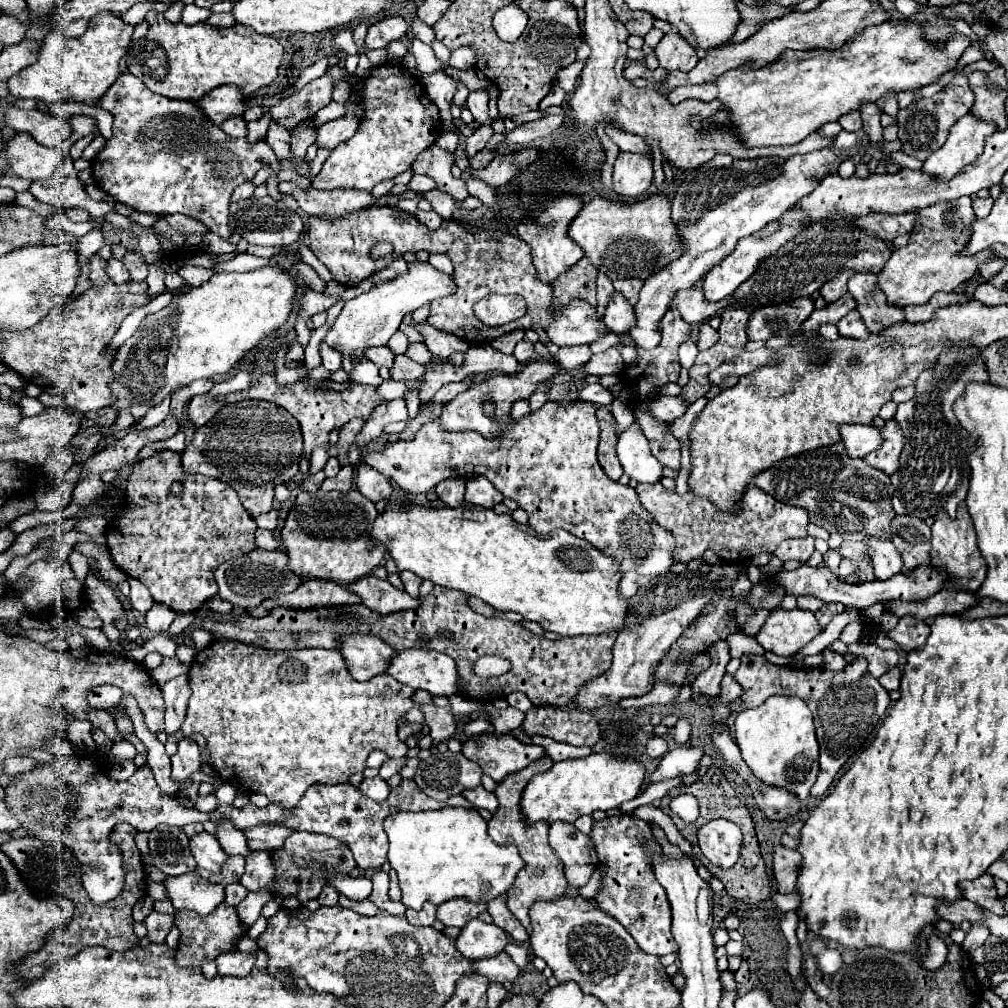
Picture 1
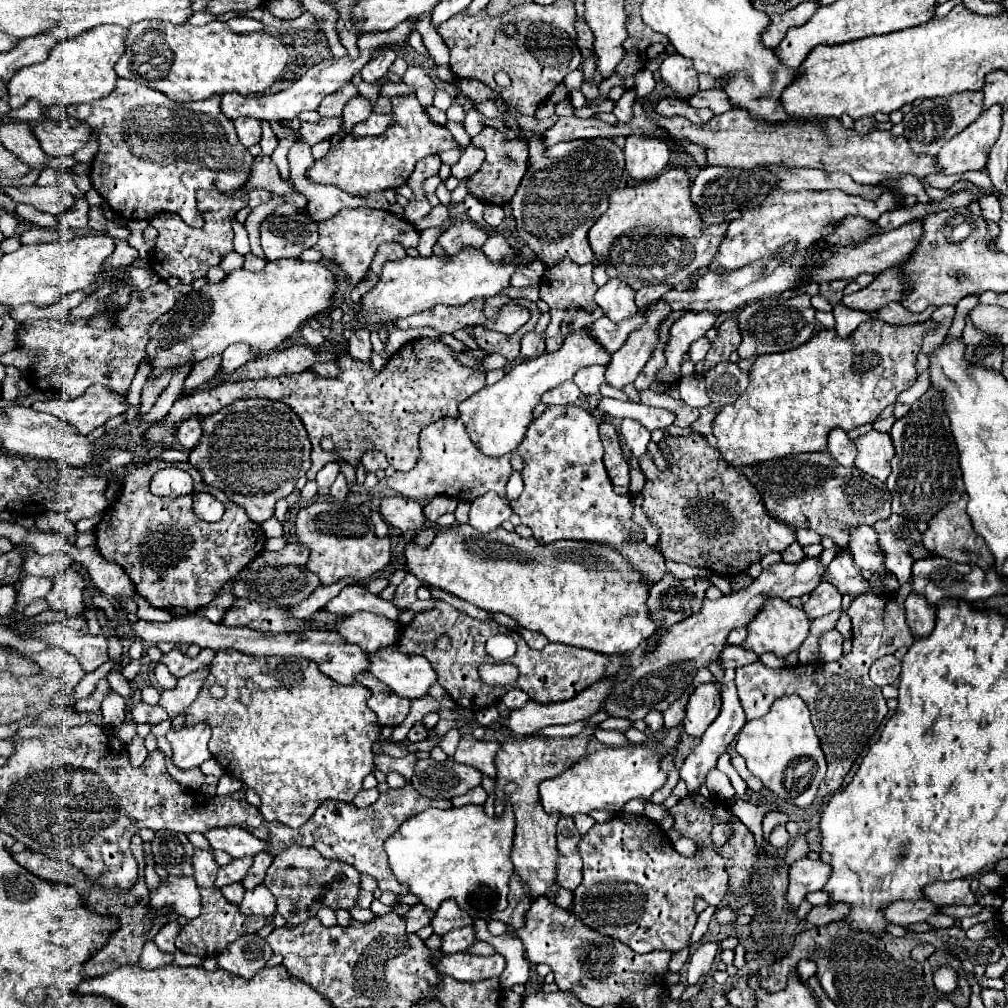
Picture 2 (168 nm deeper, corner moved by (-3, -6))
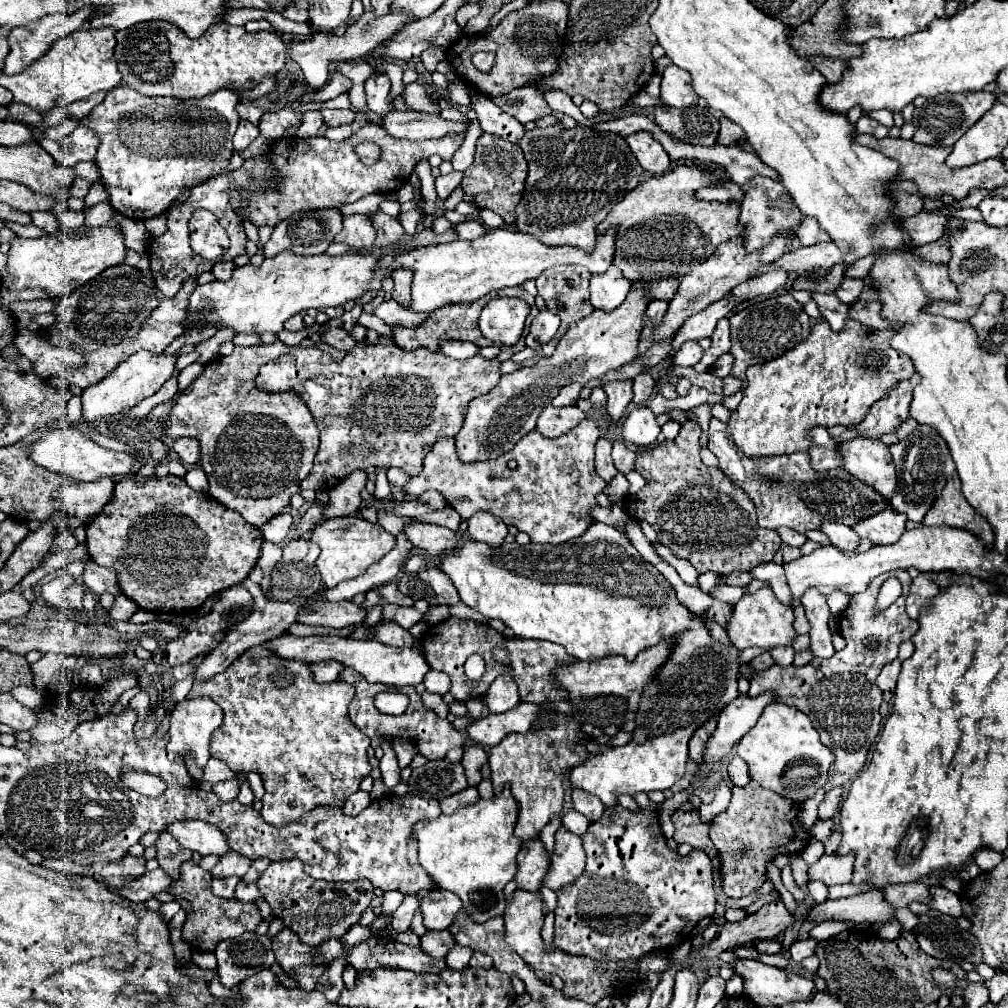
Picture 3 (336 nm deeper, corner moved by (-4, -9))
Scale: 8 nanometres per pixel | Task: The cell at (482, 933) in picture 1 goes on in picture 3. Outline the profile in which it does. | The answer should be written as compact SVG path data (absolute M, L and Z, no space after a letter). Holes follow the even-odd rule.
M429 930L419 940L421 940L421 950L425 950L425 954L429 954L429 956L433 956L437 960L445 958L447 950L455 944L449 930L441 930L441 932Z

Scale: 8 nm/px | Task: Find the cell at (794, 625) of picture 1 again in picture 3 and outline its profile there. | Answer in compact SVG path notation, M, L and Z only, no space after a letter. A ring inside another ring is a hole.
M761 588L755 594L745 592L733 606L731 620L727 622L727 636L739 650L745 650L749 646L761 646L767 650L775 646L789 646L797 636L793 630L793 610L791 606L779 602L771 588Z

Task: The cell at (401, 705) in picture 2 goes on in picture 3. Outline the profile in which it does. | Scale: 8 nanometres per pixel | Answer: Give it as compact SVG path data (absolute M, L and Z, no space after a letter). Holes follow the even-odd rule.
M345 668L341 672L341 678L343 682L355 686L355 698L351 700L349 704L349 718L353 720L353 724L369 738L375 738L375 736L393 736L393 738L405 738L405 740L413 740L419 754L429 758L429 760L437 760L437 758L445 758L445 754L455 748L455 746L465 746L467 744L467 738L453 728L453 724L445 718L437 718L437 714L433 714L433 710L425 708L423 702L421 702L421 696L415 692L413 686L403 686L403 688L397 688L397 692L403 692L409 696L409 708L401 714L401 716L389 716L389 714L381 714L377 712L377 708L373 706L373 696L377 692L393 692L393 690L387 690L385 684L369 684L365 682L365 678L361 678L361 674L357 674L353 668Z

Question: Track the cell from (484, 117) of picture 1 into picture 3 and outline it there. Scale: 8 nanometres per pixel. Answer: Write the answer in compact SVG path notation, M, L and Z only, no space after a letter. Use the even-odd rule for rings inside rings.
M485 132L477 140L475 160L463 172L461 186L463 186L465 194L471 196L479 208L489 208L495 214L499 214L507 226L515 226L515 208L521 202L523 190L525 190L525 178L527 178L527 160L519 148L519 144L507 142L499 136Z

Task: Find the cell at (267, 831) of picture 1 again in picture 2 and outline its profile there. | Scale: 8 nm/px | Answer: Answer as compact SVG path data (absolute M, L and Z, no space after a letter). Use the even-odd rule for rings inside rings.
M224 827L224 829L210 829L206 833L206 839L210 841L212 849L220 849L230 853L232 857L246 857L246 855L258 855L268 853L268 843L262 839L256 839L242 827Z

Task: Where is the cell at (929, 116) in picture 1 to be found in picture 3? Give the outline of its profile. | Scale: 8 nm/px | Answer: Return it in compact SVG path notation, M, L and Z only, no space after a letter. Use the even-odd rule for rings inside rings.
M981 90L981 94L941 94L935 98L929 98L921 108L915 108L913 112L913 124L917 128L913 140L919 144L943 144L953 146L993 104L995 94Z

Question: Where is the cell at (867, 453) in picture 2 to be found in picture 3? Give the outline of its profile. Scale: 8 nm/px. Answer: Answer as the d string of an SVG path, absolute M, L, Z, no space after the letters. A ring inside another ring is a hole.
M853 438L839 444L839 452L843 456L843 468L853 478L865 482L881 496L885 496L889 504L893 490L897 488L897 476L889 448L881 440Z

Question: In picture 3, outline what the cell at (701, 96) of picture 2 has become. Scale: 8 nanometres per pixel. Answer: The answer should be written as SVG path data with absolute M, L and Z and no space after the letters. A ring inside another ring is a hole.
M721 118L721 132L717 142L731 146L731 144L737 144L737 138L743 138L743 130L735 122L729 122L729 118Z

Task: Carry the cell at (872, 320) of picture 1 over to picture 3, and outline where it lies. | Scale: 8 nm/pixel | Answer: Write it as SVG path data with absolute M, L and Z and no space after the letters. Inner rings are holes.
M843 276L843 282L841 282L841 284L839 284L839 288L835 290L835 296L837 296L843 304L851 306L851 304L859 298L859 294L861 294L863 286L865 286L865 284L863 284L863 280Z

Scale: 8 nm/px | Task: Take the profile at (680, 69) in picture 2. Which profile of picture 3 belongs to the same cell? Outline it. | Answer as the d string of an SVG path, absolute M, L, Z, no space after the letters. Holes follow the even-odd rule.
M675 64L667 66L661 82L661 98L667 106L673 106L673 108L687 108L697 104L699 96L693 90L691 74L687 74L683 68Z

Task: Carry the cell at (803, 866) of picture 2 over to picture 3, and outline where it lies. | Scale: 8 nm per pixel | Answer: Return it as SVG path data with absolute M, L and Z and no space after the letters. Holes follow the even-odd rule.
M853 852L845 856L823 854L813 866L809 866L809 878L821 880L827 886L847 884L851 882L851 874L853 874L853 860L855 860Z

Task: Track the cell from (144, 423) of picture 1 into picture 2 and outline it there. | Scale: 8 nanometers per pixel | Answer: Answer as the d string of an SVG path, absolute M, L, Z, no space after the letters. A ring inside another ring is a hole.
M216 355L214 357L208 357L200 363L196 363L195 367L185 380L183 392L185 392L185 394L189 394L198 386L201 386L209 379L212 379L220 367L221 361L222 356Z

